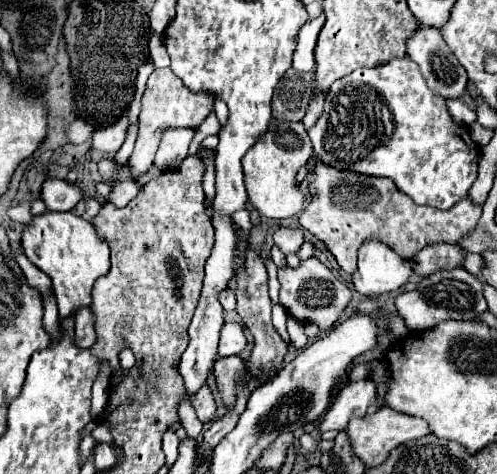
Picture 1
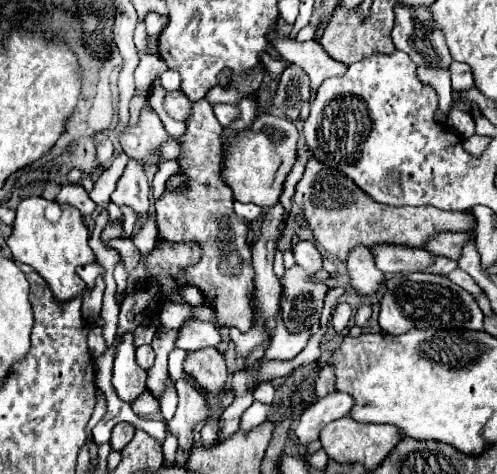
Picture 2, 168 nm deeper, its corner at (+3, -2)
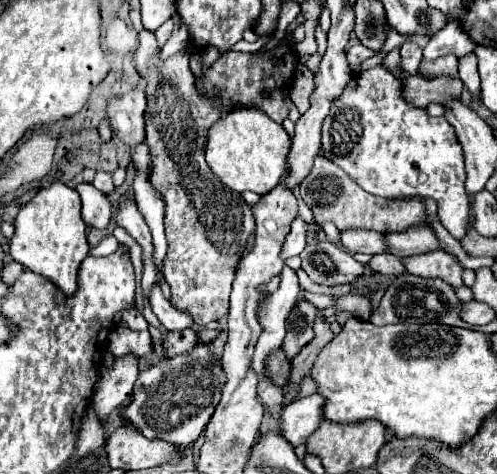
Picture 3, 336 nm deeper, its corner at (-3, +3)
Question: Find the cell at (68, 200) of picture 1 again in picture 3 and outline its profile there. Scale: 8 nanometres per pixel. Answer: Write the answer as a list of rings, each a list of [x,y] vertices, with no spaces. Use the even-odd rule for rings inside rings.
[[[80,183],[76,187],[76,191],[82,197],[82,219],[84,219],[84,223],[88,227],[94,227],[94,229],[106,229],[110,223],[110,217],[112,217],[112,213],[110,213],[112,205],[110,205],[108,197],[88,183]]]

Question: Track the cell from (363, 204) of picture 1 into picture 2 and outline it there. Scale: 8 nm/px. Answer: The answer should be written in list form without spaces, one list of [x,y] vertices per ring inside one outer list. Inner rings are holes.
[[[316,158],[306,162],[306,170],[302,180],[296,184],[294,202],[304,212],[308,226],[314,232],[314,240],[318,246],[346,262],[348,252],[360,244],[376,246],[376,244],[396,244],[396,246],[424,246],[434,234],[440,232],[468,232],[474,230],[476,218],[472,212],[452,212],[438,210],[434,206],[388,206],[372,200],[366,192],[362,192],[348,176],[336,172]]]

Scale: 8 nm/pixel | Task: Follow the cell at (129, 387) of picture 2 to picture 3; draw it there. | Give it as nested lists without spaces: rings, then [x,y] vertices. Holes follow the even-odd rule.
[[[202,343],[194,347],[194,351],[190,353],[164,359],[158,365],[152,365],[146,371],[142,371],[134,383],[132,403],[120,409],[120,419],[124,425],[132,425],[134,429],[140,427],[146,439],[162,439],[168,443],[190,443],[192,445],[202,433],[202,423],[208,423],[210,417],[214,415],[214,409],[222,397],[224,383],[226,383],[226,375],[224,375],[220,359],[212,353],[208,345]]]

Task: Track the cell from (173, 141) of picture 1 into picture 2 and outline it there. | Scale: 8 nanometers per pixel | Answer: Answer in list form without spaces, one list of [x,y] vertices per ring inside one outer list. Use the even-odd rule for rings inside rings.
[[[142,108],[140,122],[134,128],[126,126],[124,132],[120,134],[122,150],[136,160],[146,160],[152,154],[158,154],[160,146],[166,144],[168,140],[170,140],[170,134],[162,126],[158,114],[148,108]]]

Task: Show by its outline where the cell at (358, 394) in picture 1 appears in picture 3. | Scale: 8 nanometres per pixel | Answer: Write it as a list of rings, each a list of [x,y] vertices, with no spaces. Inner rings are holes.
[[[310,395],[296,399],[294,403],[280,409],[280,431],[292,447],[306,443],[322,421],[322,397]]]

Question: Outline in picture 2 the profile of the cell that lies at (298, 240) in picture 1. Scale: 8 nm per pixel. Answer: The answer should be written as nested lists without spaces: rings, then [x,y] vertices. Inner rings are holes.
[[[298,240],[292,246],[292,254],[296,258],[296,264],[302,266],[306,272],[316,272],[322,268],[322,254],[318,252],[318,248],[312,242]]]

